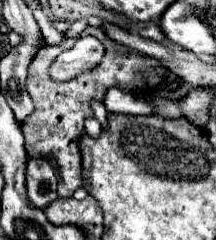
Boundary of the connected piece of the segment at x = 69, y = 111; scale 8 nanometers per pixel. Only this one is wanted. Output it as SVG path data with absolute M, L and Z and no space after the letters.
M87 28L81 32L81 36L95 36L97 40L103 42L105 46L105 56L103 60L89 72L83 72L81 76L75 76L67 82L55 82L49 76L49 66L51 62L65 52L67 48L71 48L75 44L77 38L65 38L59 46L43 46L31 66L29 66L29 76L27 76L27 92L35 104L35 112L31 116L25 118L23 122L23 136L25 136L25 148L27 154L31 158L45 158L57 164L57 172L61 178L61 184L57 188L57 194L61 198L69 198L73 196L73 192L81 186L81 156L79 156L79 136L85 132L83 130L83 122L87 116L93 116L89 102L93 98L103 100L107 88L117 86L129 94L137 94L149 98L155 88L171 84L171 82L181 82L175 74L171 74L165 66L161 66L161 62L157 62L155 58L143 56L135 50L129 50L117 42L113 42L101 28Z

